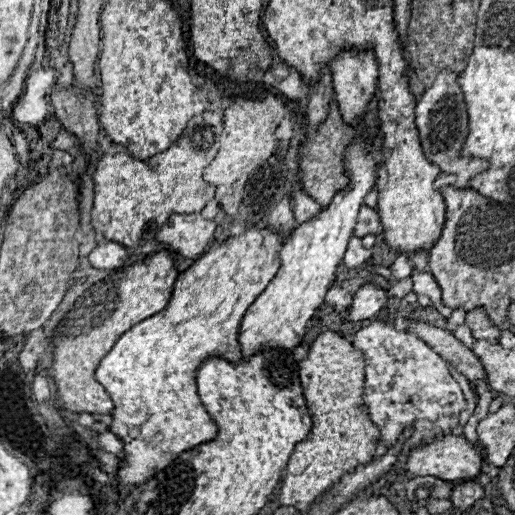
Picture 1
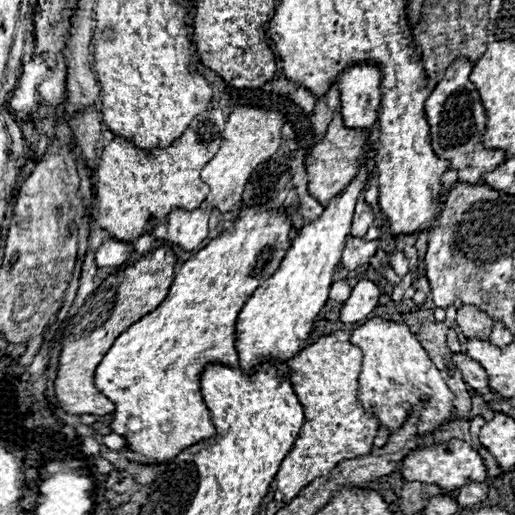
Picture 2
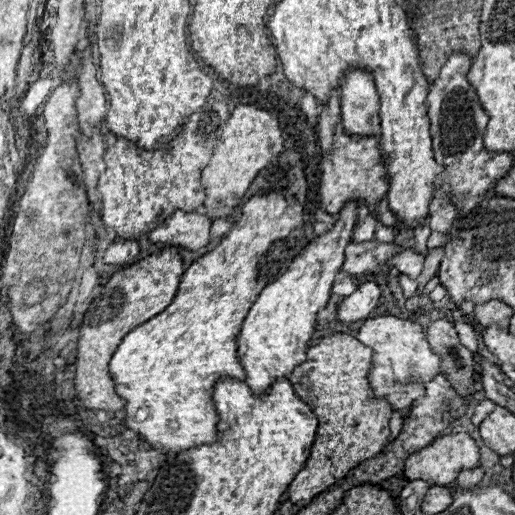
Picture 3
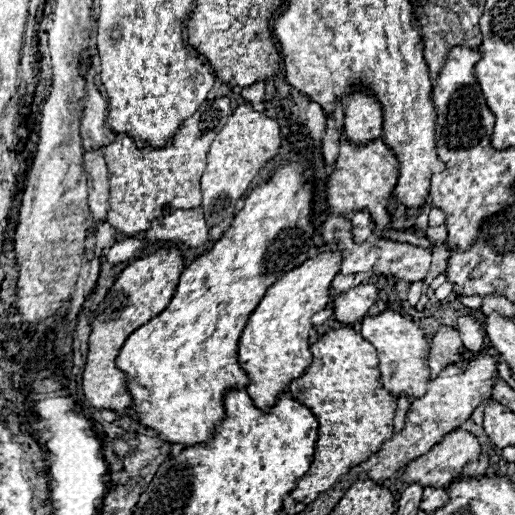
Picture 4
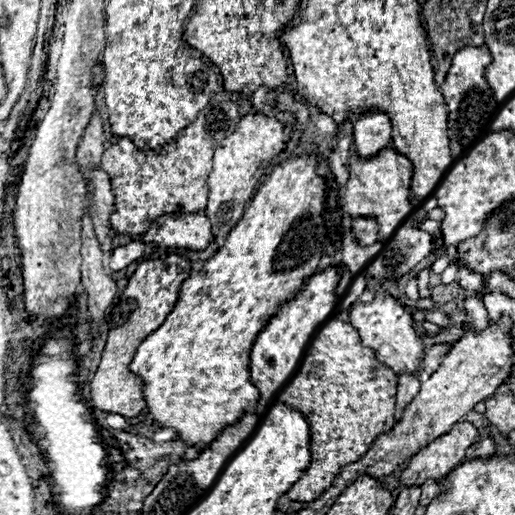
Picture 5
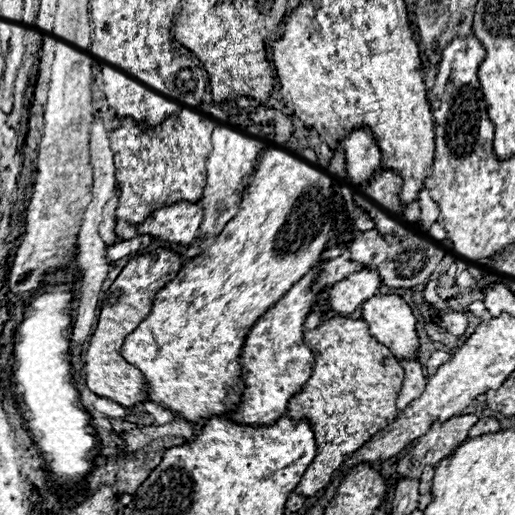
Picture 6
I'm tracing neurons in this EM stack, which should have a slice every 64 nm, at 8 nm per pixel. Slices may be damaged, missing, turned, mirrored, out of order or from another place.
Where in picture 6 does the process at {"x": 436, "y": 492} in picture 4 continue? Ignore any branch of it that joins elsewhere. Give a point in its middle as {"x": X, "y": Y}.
{"x": 426, "y": 479}

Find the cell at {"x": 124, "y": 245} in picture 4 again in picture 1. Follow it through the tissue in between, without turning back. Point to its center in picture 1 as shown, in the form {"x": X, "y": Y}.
{"x": 105, "y": 257}

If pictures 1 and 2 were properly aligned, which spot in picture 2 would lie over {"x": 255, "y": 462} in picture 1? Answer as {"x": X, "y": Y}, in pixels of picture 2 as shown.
{"x": 249, "y": 459}

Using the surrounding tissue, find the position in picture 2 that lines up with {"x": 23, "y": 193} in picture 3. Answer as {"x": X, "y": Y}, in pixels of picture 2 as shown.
{"x": 25, "y": 185}

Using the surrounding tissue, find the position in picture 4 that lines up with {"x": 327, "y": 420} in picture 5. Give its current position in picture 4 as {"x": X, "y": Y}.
{"x": 334, "y": 421}

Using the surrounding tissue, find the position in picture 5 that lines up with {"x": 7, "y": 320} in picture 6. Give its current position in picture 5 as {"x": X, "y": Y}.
{"x": 21, "y": 343}

